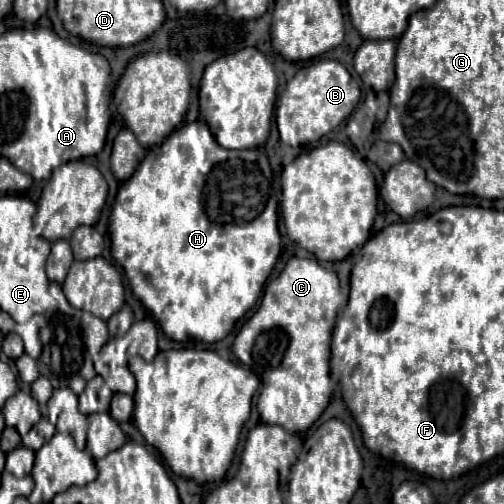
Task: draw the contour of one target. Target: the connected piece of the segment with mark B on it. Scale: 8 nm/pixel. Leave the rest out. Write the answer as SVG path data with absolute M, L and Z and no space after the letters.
M333 59L317 61L309 67L297 71L297 75L287 83L281 99L277 101L277 127L281 133L281 141L295 147L295 133L297 143L307 145L319 141L331 129L335 129L343 119L351 115L360 101L361 92L357 81L349 75L349 71Z

